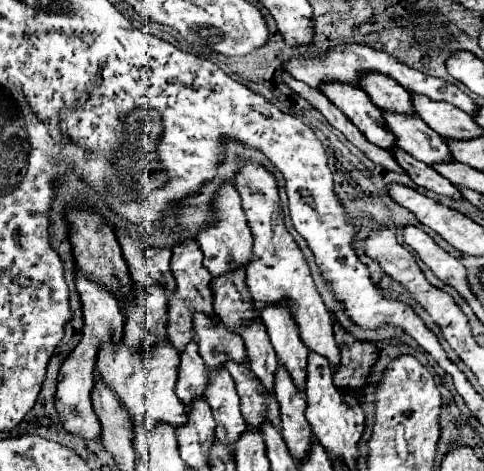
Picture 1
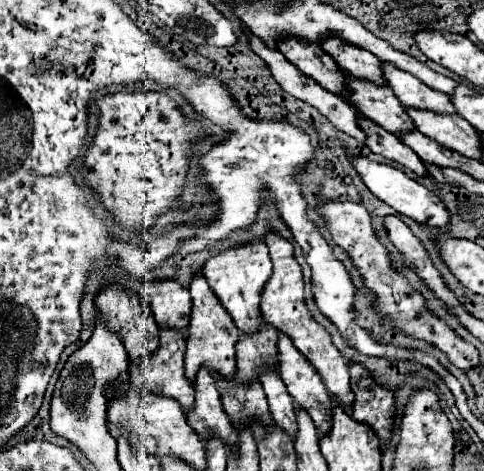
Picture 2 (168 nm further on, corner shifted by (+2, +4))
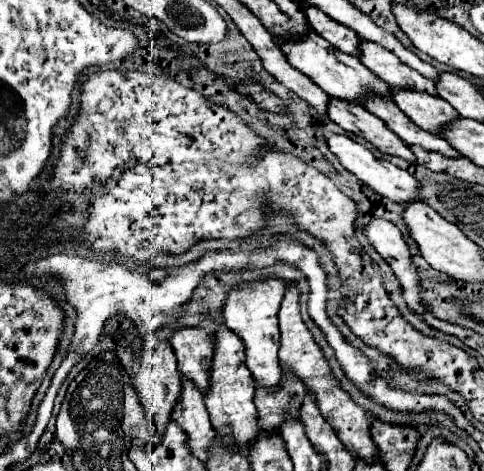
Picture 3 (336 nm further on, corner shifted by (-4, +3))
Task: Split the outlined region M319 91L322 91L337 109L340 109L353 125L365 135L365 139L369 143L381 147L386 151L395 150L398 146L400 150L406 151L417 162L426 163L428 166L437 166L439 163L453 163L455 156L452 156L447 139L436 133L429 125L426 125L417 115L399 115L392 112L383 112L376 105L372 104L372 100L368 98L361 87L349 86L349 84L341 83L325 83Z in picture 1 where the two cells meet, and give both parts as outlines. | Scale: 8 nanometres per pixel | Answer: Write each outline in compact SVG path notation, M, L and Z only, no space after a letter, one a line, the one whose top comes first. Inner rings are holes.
M325 83L319 91L322 91L337 109L358 127L369 143L374 143L386 151L395 150L397 147L395 132L390 131L383 111L372 104L372 100L361 87Z
M383 112L390 131L395 132L396 143L400 150L406 151L417 162L428 166L439 163L453 163L447 139L426 125L417 115L399 115Z

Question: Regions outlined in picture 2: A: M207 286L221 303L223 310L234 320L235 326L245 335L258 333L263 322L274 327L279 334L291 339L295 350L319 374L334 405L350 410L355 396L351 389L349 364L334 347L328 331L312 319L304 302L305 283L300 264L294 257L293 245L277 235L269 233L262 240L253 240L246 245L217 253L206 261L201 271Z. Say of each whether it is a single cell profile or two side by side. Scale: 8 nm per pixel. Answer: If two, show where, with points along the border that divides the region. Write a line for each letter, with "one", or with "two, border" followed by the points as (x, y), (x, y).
A: two, border (265, 242), (272, 264), (272, 273), (264, 285), (260, 296), (260, 311), (263, 321)

